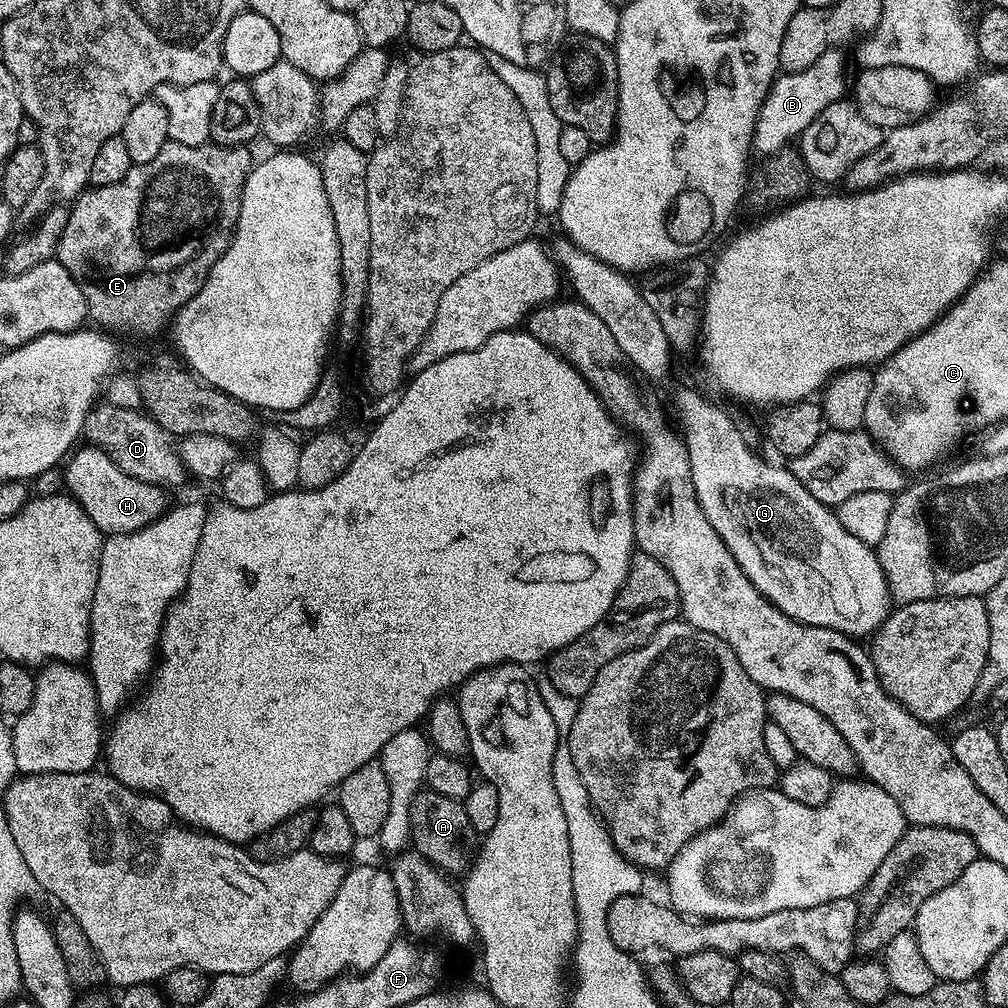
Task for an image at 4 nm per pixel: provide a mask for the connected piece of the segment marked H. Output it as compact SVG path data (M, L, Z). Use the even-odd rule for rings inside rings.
M77 447L71 453L72 462L68 470L63 471L63 483L72 498L88 511L88 517L101 534L117 536L123 532L137 532L168 511L168 492L161 485L140 481L124 473L103 448L85 447Z

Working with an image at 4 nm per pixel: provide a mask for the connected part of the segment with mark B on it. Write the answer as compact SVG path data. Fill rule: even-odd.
M837 47L831 48L806 70L783 73L773 81L772 88L760 108L752 137L753 149L760 152L759 155L765 156L785 147L791 141L789 139L797 139L826 106L843 99L846 58L841 52L843 51Z

